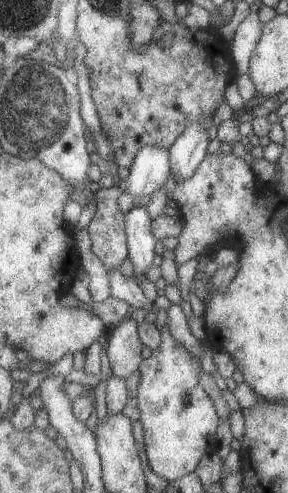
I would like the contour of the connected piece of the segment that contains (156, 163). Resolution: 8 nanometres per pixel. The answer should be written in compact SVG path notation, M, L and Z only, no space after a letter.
M145 146L131 166L131 173L122 184L123 189L139 197L162 191L172 174L170 155L170 149Z

